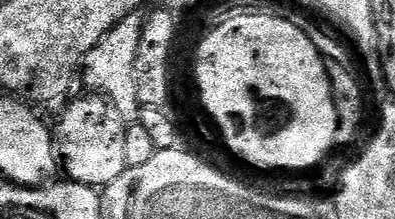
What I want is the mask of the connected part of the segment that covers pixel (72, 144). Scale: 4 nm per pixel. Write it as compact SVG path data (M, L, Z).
M85 95L82 101L75 102L62 115L61 126L55 129L56 136L59 138L59 157L63 162L63 173L66 173L64 176L68 180L76 181L79 185L90 187L104 187L115 183L115 179L119 179L119 175L123 175L126 170L123 155L126 128L126 123L119 115L119 111L115 111L104 97Z

